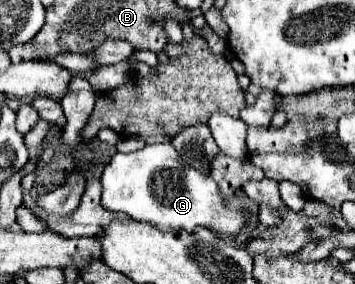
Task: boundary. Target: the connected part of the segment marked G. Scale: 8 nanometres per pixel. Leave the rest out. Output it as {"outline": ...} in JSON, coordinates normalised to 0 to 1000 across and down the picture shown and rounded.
{"outline":[[[482,504],[408,511],[380,539],[324,539],[296,581],[285,651],[285,722],[296,736],[352,750],[442,806],[515,806],[544,820],[555,799],[583,799],[606,820],[668,827],[690,792],[690,736],[639,715],[594,623],[555,609],[544,588],[521,602]]]}

